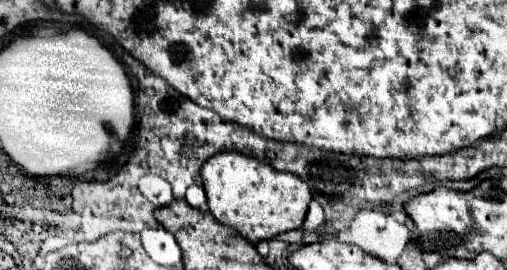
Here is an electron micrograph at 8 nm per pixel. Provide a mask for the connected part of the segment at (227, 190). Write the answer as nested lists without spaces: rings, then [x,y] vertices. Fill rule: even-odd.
[[[225,151],[209,157],[201,167],[201,177],[211,215],[219,223],[237,229],[253,245],[273,239],[279,233],[299,229],[303,225],[307,205],[313,199],[311,189],[301,177],[277,171],[239,151]]]

